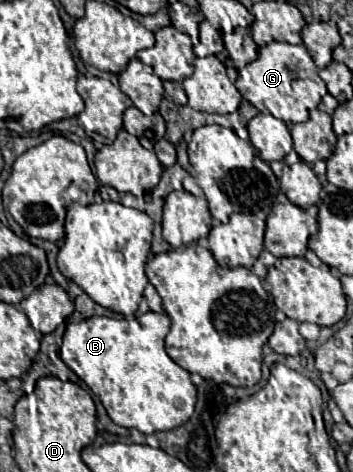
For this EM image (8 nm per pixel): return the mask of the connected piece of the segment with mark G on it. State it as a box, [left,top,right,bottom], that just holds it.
[235,42,327,122]

